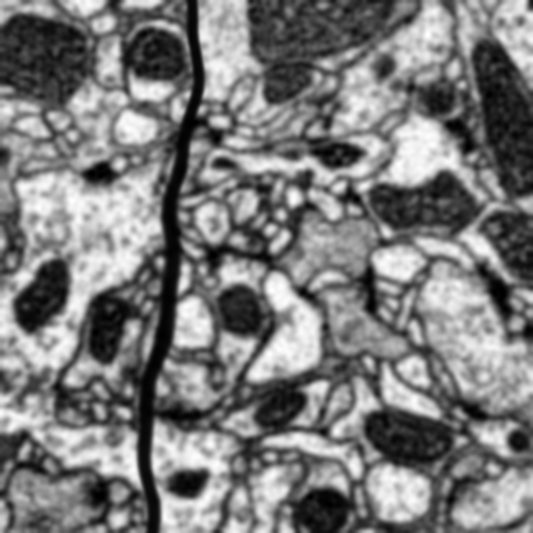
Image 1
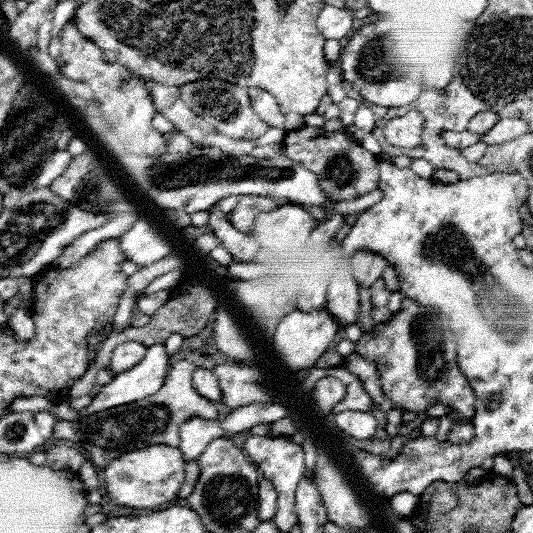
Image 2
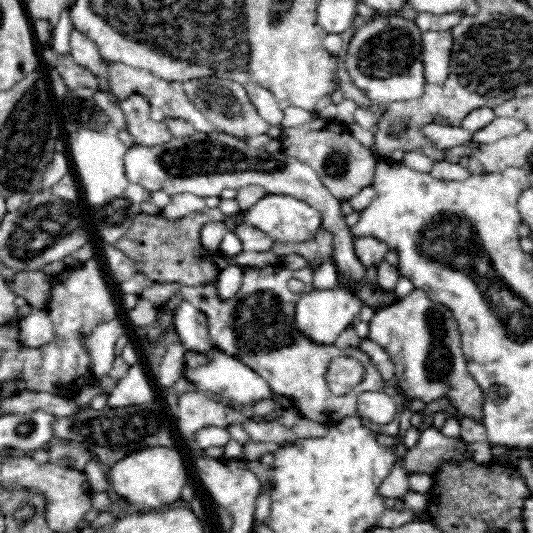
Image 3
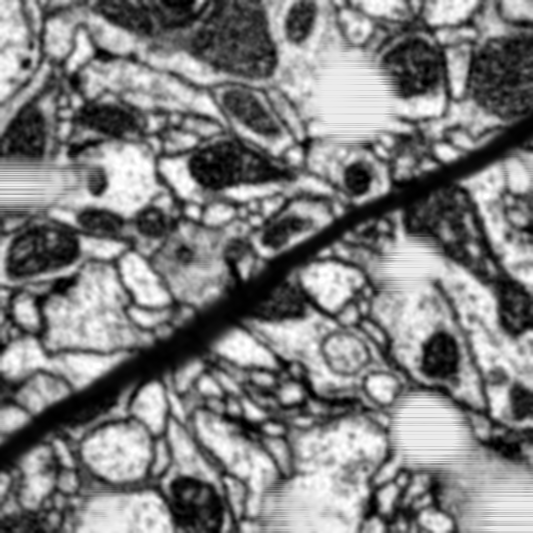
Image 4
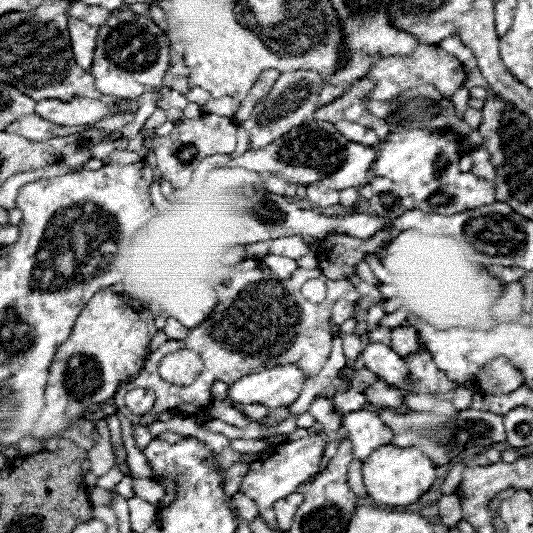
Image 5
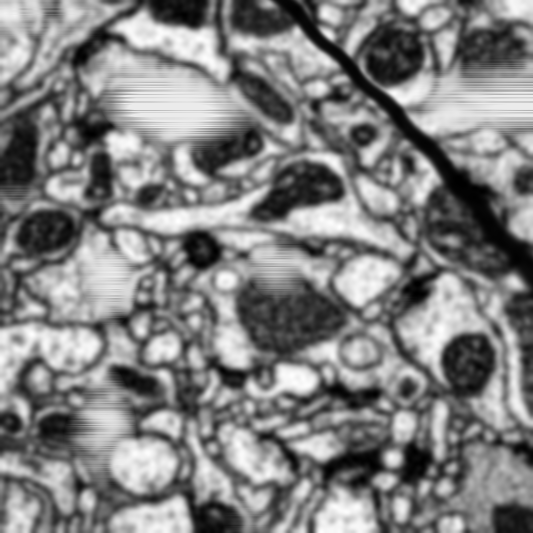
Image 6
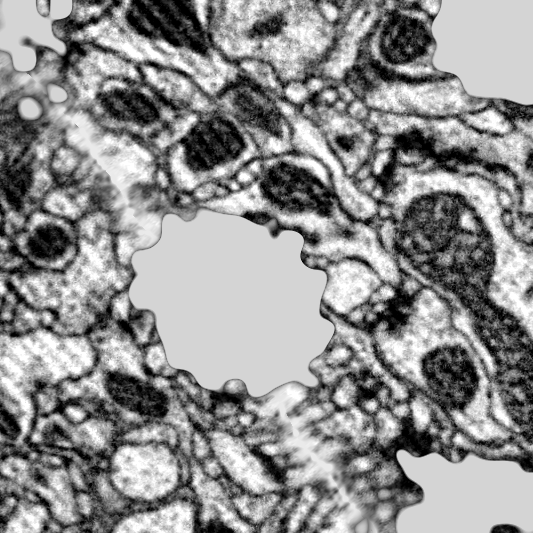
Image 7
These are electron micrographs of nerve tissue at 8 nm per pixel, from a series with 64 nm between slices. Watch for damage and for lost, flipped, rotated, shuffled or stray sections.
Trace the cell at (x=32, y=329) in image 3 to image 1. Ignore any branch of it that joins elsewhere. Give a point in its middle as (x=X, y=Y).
(x=515, y=324)

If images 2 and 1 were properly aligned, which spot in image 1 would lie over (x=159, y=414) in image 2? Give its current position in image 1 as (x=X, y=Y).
(x=381, y=427)

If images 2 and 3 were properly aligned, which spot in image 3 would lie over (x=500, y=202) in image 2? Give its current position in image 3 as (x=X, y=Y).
(x=504, y=198)

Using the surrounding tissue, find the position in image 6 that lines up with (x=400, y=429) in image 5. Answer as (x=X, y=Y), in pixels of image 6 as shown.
(x=138, y=423)

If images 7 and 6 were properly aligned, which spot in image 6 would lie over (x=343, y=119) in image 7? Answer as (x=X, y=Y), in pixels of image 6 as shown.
(x=360, y=110)

